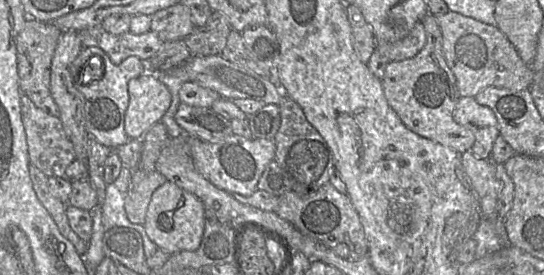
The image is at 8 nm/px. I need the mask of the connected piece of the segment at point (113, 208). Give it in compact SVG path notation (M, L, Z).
M123 165L120 175L106 187L106 197L101 205L102 224L105 231L122 226L135 229L142 236L146 259L152 257L160 248L149 238L143 224L130 222L125 211L125 201L128 194L132 169Z

